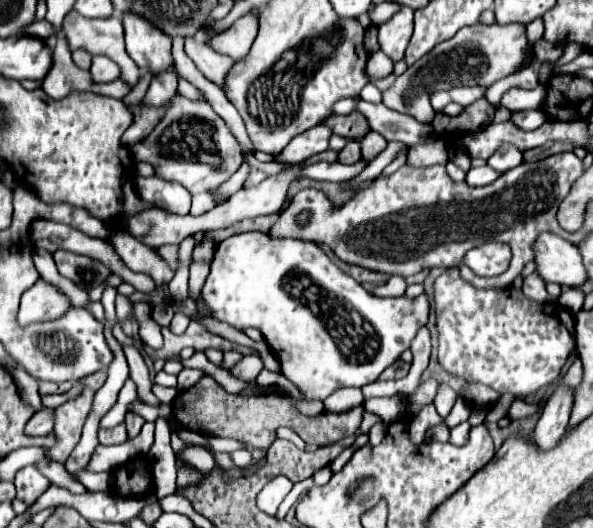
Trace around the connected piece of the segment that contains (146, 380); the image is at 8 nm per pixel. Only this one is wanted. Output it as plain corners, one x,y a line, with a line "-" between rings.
124,346
124,354
128,358
128,366
130,366
130,378
136,382
138,386
138,400
144,402
144,404
150,404
150,406
160,406
162,402
152,394
152,382
150,382
150,372
148,372
148,366
140,354
138,348
134,346

